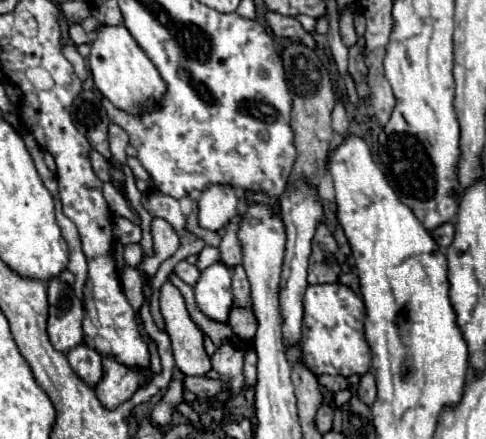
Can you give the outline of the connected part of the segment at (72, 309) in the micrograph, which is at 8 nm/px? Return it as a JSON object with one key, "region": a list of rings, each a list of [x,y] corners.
{"region":[[[60,279],[48,283],[48,303],[50,303],[50,317],[48,317],[48,337],[56,351],[68,353],[76,345],[84,341],[82,333],[82,319],[84,307],[78,301],[74,289]]]}

